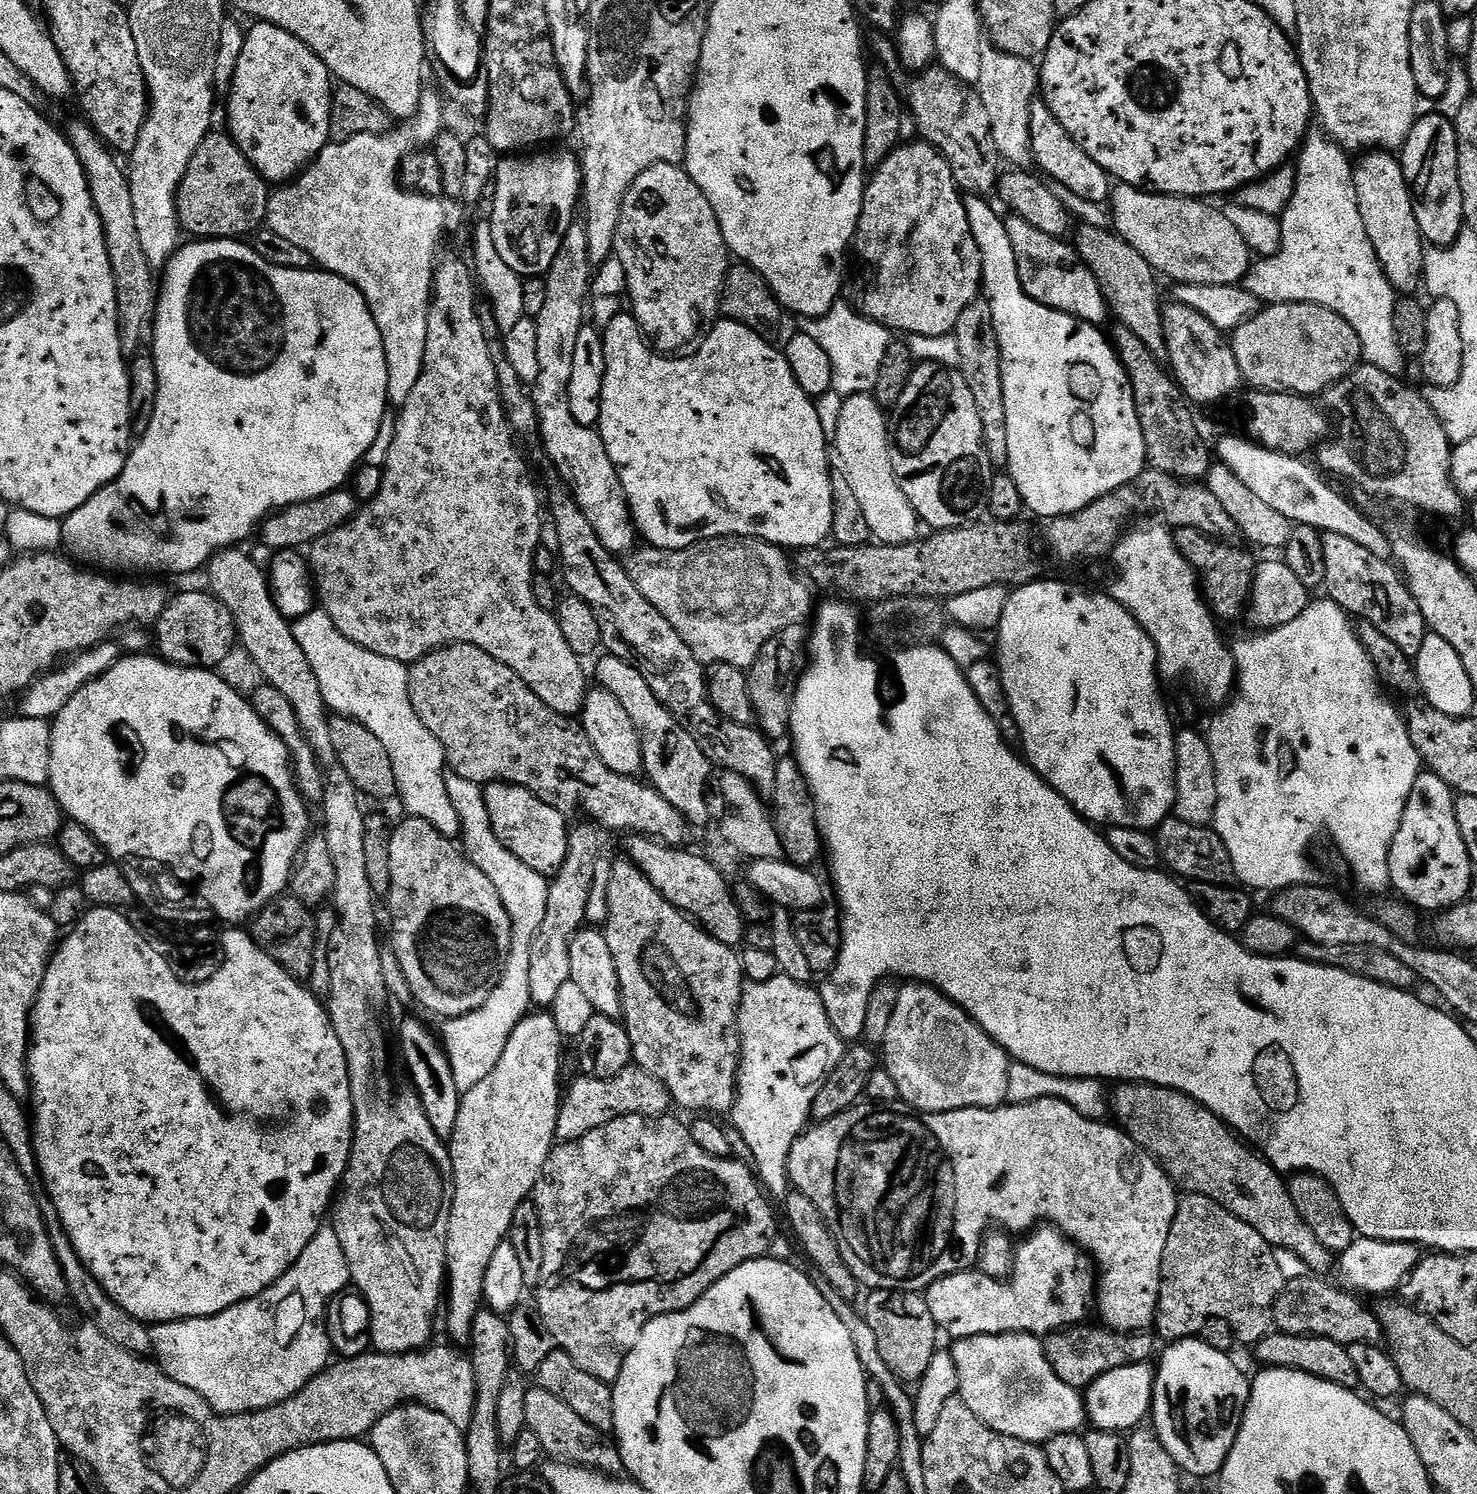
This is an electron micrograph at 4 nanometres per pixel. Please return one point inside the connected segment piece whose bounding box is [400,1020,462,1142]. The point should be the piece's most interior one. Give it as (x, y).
(432, 1076)

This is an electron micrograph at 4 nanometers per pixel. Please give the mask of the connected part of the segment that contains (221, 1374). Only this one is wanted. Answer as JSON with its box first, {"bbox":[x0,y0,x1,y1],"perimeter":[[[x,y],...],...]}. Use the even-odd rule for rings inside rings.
{"bbox":[152,1226,350,1414],"perimeter":[[[321,1226],[314,1234],[314,1238],[306,1246],[306,1250],[296,1259],[295,1264],[289,1268],[287,1274],[276,1284],[263,1292],[261,1296],[255,1296],[253,1300],[244,1300],[241,1304],[235,1304],[233,1308],[227,1308],[224,1312],[219,1312],[217,1316],[207,1316],[197,1320],[175,1320],[169,1324],[153,1324],[152,1329],[152,1352],[155,1363],[174,1382],[182,1382],[182,1386],[190,1386],[200,1397],[206,1401],[211,1408],[221,1414],[243,1414],[246,1412],[261,1412],[264,1408],[274,1408],[284,1400],[289,1400],[295,1392],[300,1392],[308,1385],[312,1379],[323,1372],[330,1363],[333,1355],[332,1344],[328,1341],[328,1301],[349,1287],[350,1277],[348,1274],[348,1263],[346,1254],[342,1254],[342,1242],[338,1242],[338,1234],[330,1226]]]}

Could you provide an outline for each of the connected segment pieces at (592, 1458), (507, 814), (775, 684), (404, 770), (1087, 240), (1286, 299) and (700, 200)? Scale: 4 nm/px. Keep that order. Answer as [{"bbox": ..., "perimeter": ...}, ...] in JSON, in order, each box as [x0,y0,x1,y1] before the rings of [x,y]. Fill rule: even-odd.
[{"bbox":[526,1386,624,1478],"perimeter":[[[539,1386],[529,1387],[526,1396],[526,1422],[527,1431],[538,1434],[545,1457],[569,1466],[603,1472],[609,1478],[624,1472],[619,1447],[605,1433],[594,1430],[594,1426],[590,1426],[590,1422],[583,1420],[575,1410],[570,1410],[570,1406],[562,1402],[562,1398],[550,1394],[550,1390]]]},{"bbox":[484,783,570,874],"perimeter":[[[494,783],[484,788],[486,810],[490,814],[490,822],[494,826],[494,834],[510,851],[530,870],[538,870],[545,874],[559,872],[568,853],[568,837],[570,824],[567,824],[565,813],[542,802],[533,792],[520,788],[516,784]]]},{"bbox":[747,624,810,742],"perimeter":[[[804,624],[786,626],[786,630],[778,630],[766,646],[758,654],[752,667],[747,669],[750,682],[750,702],[754,702],[756,724],[759,731],[768,737],[769,741],[777,742],[789,735],[792,726],[792,698],[796,694],[796,685],[801,672],[806,667],[806,653],[810,632]]]},{"bbox":[293,610,460,838],"perimeter":[[[313,610],[295,621],[293,632],[298,638],[298,644],[310,661],[314,670],[314,678],[318,678],[318,686],[322,686],[322,698],[328,704],[329,709],[337,716],[351,716],[352,719],[362,722],[370,734],[375,734],[378,742],[386,746],[386,754],[390,754],[390,762],[394,766],[394,778],[398,800],[404,803],[404,808],[409,817],[430,822],[434,830],[449,838],[460,836],[460,819],[458,810],[454,810],[454,802],[450,802],[450,794],[446,794],[446,782],[444,773],[446,761],[444,751],[434,738],[430,730],[426,730],[424,723],[418,718],[414,706],[410,702],[410,690],[408,689],[408,668],[400,664],[394,658],[382,658],[364,647],[350,642],[341,631],[338,631],[323,610]]]},{"bbox":[1074,228,1168,358],"perimeter":[[[1084,228],[1080,233],[1078,232],[1075,233],[1075,236],[1077,236],[1076,242],[1074,241],[1074,249],[1081,262],[1097,280],[1104,299],[1108,303],[1111,315],[1119,323],[1124,324],[1129,330],[1133,331],[1140,341],[1148,347],[1150,354],[1161,358],[1167,357],[1168,347],[1166,346],[1166,330],[1164,329],[1165,305],[1160,304],[1159,282],[1161,283],[1161,281],[1158,279],[1156,269],[1150,266],[1150,262],[1146,262],[1146,258],[1142,258],[1142,254],[1138,254],[1138,250],[1134,250],[1134,246],[1130,246],[1130,242],[1123,240],[1115,231],[1109,230],[1107,232],[1104,228]]]},{"bbox":[1242,130,1410,377],"perimeter":[[[1323,130],[1309,131],[1308,135],[1304,137],[1304,143],[1300,145],[1298,155],[1294,160],[1296,186],[1294,198],[1288,203],[1288,209],[1284,211],[1283,217],[1280,220],[1280,229],[1282,230],[1280,249],[1272,256],[1257,259],[1251,265],[1250,271],[1245,274],[1242,286],[1248,292],[1254,293],[1265,305],[1317,304],[1323,308],[1334,310],[1342,318],[1346,318],[1346,322],[1350,322],[1350,326],[1354,326],[1354,330],[1358,334],[1360,345],[1362,346],[1363,363],[1378,366],[1378,370],[1386,370],[1386,374],[1390,374],[1391,376],[1403,377],[1405,375],[1404,371],[1407,370],[1408,364],[1410,364],[1410,357],[1404,353],[1402,346],[1398,346],[1398,334],[1394,334],[1394,306],[1398,299],[1398,293],[1386,278],[1386,274],[1374,254],[1374,246],[1370,246],[1370,234],[1366,234],[1366,222],[1362,222],[1362,210],[1358,210],[1358,194],[1354,190],[1354,164],[1353,161],[1350,162],[1348,160],[1351,160],[1349,153],[1345,152],[1327,132]]]},{"bbox":[614,164,730,358],"perimeter":[[[655,164],[654,166],[650,166],[650,170],[643,172],[634,182],[634,186],[630,186],[630,190],[626,194],[624,205],[622,206],[622,218],[618,222],[614,256],[617,261],[620,259],[620,266],[618,268],[625,276],[627,299],[632,299],[630,311],[635,316],[636,321],[640,323],[640,329],[643,330],[645,337],[650,341],[653,349],[668,358],[687,358],[697,352],[706,337],[712,333],[712,327],[715,326],[716,321],[721,319],[720,294],[724,291],[724,279],[730,267],[730,253],[728,243],[725,242],[724,235],[720,229],[718,218],[714,214],[714,210],[710,206],[706,194],[702,194],[702,190],[698,190],[698,186],[689,178],[687,171],[681,165]]]}]

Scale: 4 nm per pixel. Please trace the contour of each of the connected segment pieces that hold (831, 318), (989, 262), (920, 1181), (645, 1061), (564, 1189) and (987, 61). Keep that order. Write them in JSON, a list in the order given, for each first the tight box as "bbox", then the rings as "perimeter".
[{"bbox":[798,303,890,397],"perimeter":[[[836,303],[824,316],[801,319],[798,328],[810,334],[810,338],[814,338],[814,342],[818,342],[818,346],[822,346],[822,350],[826,350],[826,355],[830,357],[832,392],[838,394],[837,397],[853,396],[859,392],[872,394],[879,366],[890,343],[890,332],[878,322],[860,315],[851,303],[844,303]]]},{"bbox":[964,196,1148,518],"perimeter":[[[968,196],[964,205],[970,218],[970,230],[974,234],[974,242],[978,242],[978,250],[982,258],[982,296],[987,300],[990,310],[994,314],[994,330],[998,330],[998,346],[1002,362],[1002,394],[1006,394],[1006,444],[1008,446],[1006,472],[1007,475],[1014,478],[1014,483],[1017,484],[1018,491],[1022,494],[1022,502],[1029,513],[1033,512],[1036,516],[1044,516],[1043,518],[1069,516],[1090,506],[1090,502],[1118,490],[1124,484],[1133,484],[1146,471],[1148,464],[1146,438],[1142,434],[1142,422],[1138,418],[1132,383],[1124,368],[1124,363],[1118,358],[1118,354],[1112,346],[1111,339],[1105,333],[1103,336],[1097,325],[1063,313],[1062,310],[1044,306],[1026,294],[1026,290],[1022,288],[1022,282],[1019,281],[1013,243],[1010,242],[1010,235],[1004,225],[1005,217],[999,216],[988,203],[989,201],[983,196]]]},{"bbox":[788,1098,1178,1332],"perimeter":[[[1042,1098],[1038,1102],[1030,1102],[1029,1104],[1010,1104],[1005,1103],[999,1108],[963,1108],[962,1110],[954,1110],[953,1112],[921,1112],[918,1118],[915,1115],[903,1116],[900,1112],[892,1112],[891,1107],[880,1106],[875,1110],[876,1112],[860,1112],[859,1107],[851,1108],[848,1112],[838,1114],[829,1120],[822,1120],[813,1123],[804,1133],[799,1136],[794,1142],[794,1146],[790,1150],[790,1162],[788,1163],[788,1179],[791,1187],[797,1192],[806,1194],[806,1198],[810,1198],[810,1202],[814,1202],[814,1206],[818,1206],[818,1210],[822,1214],[822,1218],[830,1226],[830,1230],[834,1234],[836,1244],[840,1248],[842,1258],[846,1258],[846,1266],[850,1266],[850,1270],[854,1273],[857,1281],[861,1285],[865,1284],[865,1289],[879,1290],[888,1288],[892,1292],[919,1292],[923,1293],[936,1280],[941,1280],[943,1276],[953,1276],[956,1272],[969,1271],[979,1261],[980,1258],[980,1241],[984,1239],[986,1233],[993,1226],[999,1226],[1001,1229],[1007,1230],[1009,1233],[1017,1234],[1016,1232],[1027,1233],[1029,1230],[1035,1229],[1037,1226],[1043,1225],[1047,1222],[1051,1227],[1058,1229],[1064,1233],[1068,1239],[1078,1245],[1079,1248],[1084,1249],[1093,1261],[1098,1265],[1099,1280],[1098,1280],[1098,1312],[1104,1315],[1102,1320],[1103,1327],[1111,1328],[1113,1332],[1142,1332],[1151,1329],[1156,1322],[1156,1311],[1158,1310],[1158,1298],[1160,1297],[1160,1283],[1162,1282],[1162,1254],[1166,1250],[1166,1238],[1170,1238],[1170,1226],[1176,1217],[1176,1201],[1178,1199],[1178,1189],[1173,1184],[1172,1179],[1165,1174],[1164,1169],[1160,1167],[1160,1161],[1156,1160],[1145,1148],[1139,1148],[1123,1128],[1117,1126],[1115,1123],[1108,1124],[1104,1120],[1091,1120],[1082,1114],[1078,1114],[1078,1110],[1074,1110],[1074,1106],[1070,1106],[1061,1100],[1054,1098]]]},{"bbox":[602,858,746,1114],"perimeter":[[[621,858],[608,876],[608,917],[604,920],[602,931],[606,938],[606,946],[610,946],[610,954],[614,954],[614,966],[618,970],[618,982],[624,1007],[622,1023],[630,1034],[635,1067],[646,1070],[646,1074],[658,1078],[658,1082],[662,1082],[662,1086],[666,1086],[666,1090],[671,1094],[672,1103],[677,1109],[680,1107],[688,1112],[696,1112],[692,1114],[731,1113],[736,1101],[736,1074],[740,1070],[740,999],[743,998],[746,987],[744,967],[740,961],[741,953],[737,949],[718,942],[718,938],[711,936],[691,916],[686,916],[674,906],[670,906],[670,902],[666,902],[662,894],[658,894],[650,878],[646,878],[646,874],[642,874],[642,870],[627,858]]]},{"bbox":[534,1114,778,1386],"perimeter":[[[669,1114],[658,1117],[614,1118],[614,1122],[590,1130],[590,1134],[586,1134],[580,1140],[557,1143],[549,1154],[546,1166],[540,1175],[540,1181],[534,1189],[536,1212],[540,1215],[538,1247],[542,1252],[542,1274],[538,1281],[540,1297],[534,1301],[535,1307],[546,1318],[546,1326],[550,1326],[550,1334],[555,1347],[559,1351],[570,1354],[570,1358],[574,1358],[574,1362],[580,1368],[594,1370],[599,1380],[609,1386],[615,1384],[618,1374],[622,1374],[622,1366],[630,1350],[634,1350],[638,1338],[642,1338],[642,1330],[646,1330],[651,1320],[694,1306],[694,1302],[698,1302],[698,1298],[702,1298],[702,1294],[706,1294],[710,1286],[726,1278],[730,1270],[751,1260],[767,1257],[770,1242],[774,1242],[778,1234],[776,1212],[772,1209],[773,1201],[760,1187],[755,1171],[739,1158],[706,1154],[706,1150],[702,1150],[702,1146],[694,1142],[691,1127],[687,1123],[683,1124],[682,1121],[675,1120],[674,1116]]]},{"bbox":[978,46,1040,170],"perimeter":[[[995,46],[985,47],[984,57],[982,58],[982,78],[978,85],[978,91],[990,117],[990,130],[994,134],[994,146],[998,146],[1001,157],[1007,163],[1009,160],[1012,163],[1009,165],[1016,170],[1028,170],[1034,164],[1031,114],[1032,106],[1038,100],[1039,87],[1040,74],[1037,65],[1033,61],[1022,58],[1021,56],[1015,56],[1014,54],[1006,54]]]}]

